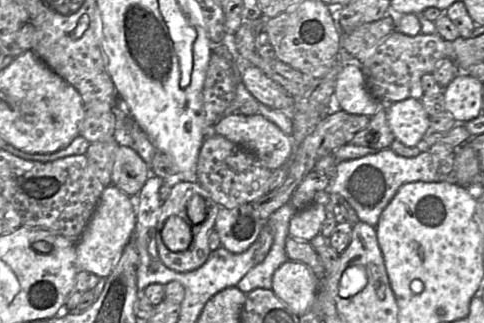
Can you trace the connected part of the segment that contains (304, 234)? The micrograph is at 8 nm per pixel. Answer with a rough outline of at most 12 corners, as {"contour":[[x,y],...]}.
{"contour":[[311,203],[292,216],[289,236],[309,242],[320,233],[326,209]]}

